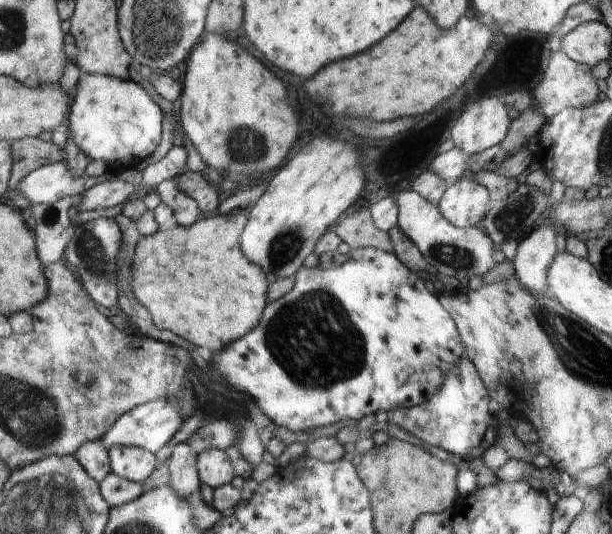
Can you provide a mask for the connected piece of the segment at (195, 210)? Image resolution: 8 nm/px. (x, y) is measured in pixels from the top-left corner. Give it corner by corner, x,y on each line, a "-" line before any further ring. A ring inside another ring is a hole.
171,179
161,181
154,191
159,193
161,201
174,212
174,224
190,227
192,223
196,223
202,216
196,201
183,191
180,191
176,181

